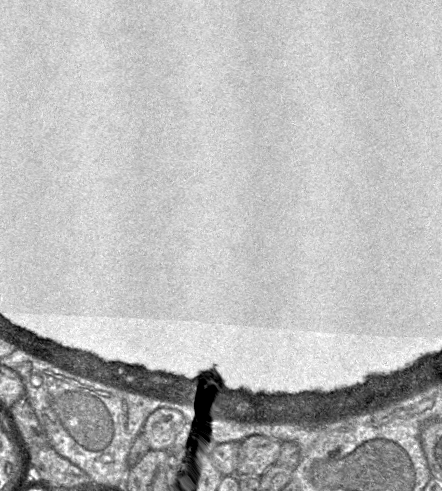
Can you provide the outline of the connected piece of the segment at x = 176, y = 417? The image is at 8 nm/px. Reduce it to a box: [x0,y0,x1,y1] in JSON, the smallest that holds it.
[140,409,185,451]

